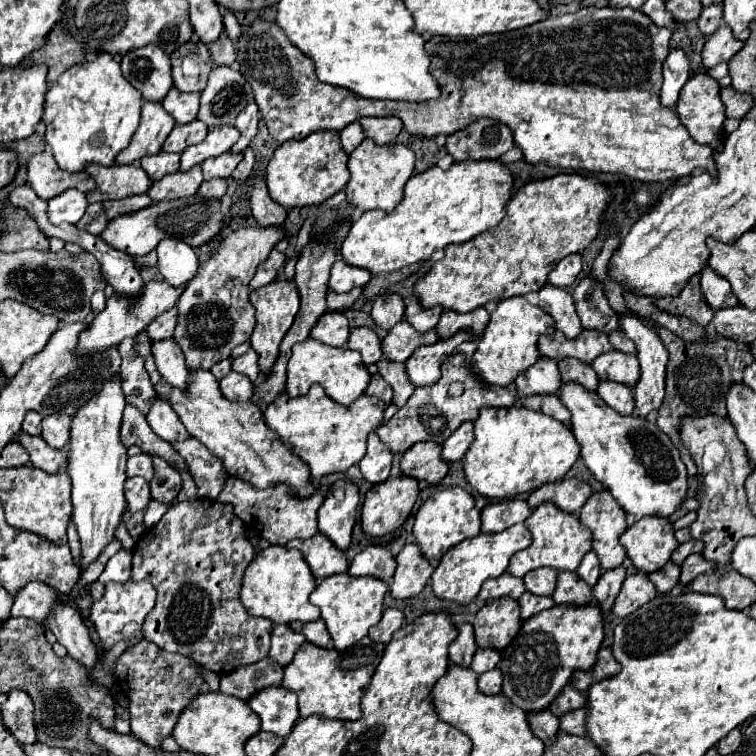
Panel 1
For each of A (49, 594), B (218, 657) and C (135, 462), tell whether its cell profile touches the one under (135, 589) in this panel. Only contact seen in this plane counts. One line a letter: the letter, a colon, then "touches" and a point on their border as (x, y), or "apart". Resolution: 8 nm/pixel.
A: apart
B: touches (155, 599)
C: apart

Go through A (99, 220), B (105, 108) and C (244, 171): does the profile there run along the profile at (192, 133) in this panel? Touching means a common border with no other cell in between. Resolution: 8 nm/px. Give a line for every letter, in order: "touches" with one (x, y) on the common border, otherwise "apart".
A: apart
B: apart
C: apart

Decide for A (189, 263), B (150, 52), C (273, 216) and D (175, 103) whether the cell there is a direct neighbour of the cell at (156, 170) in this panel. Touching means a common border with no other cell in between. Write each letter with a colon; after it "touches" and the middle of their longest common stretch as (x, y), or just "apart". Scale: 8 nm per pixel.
A: apart
B: apart
C: apart
D: apart

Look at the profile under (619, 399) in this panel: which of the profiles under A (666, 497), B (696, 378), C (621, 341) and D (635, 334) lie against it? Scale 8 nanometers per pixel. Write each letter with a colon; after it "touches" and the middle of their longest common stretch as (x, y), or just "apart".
A: touches (612, 407)
B: apart
C: apart
D: touches (634, 400)

